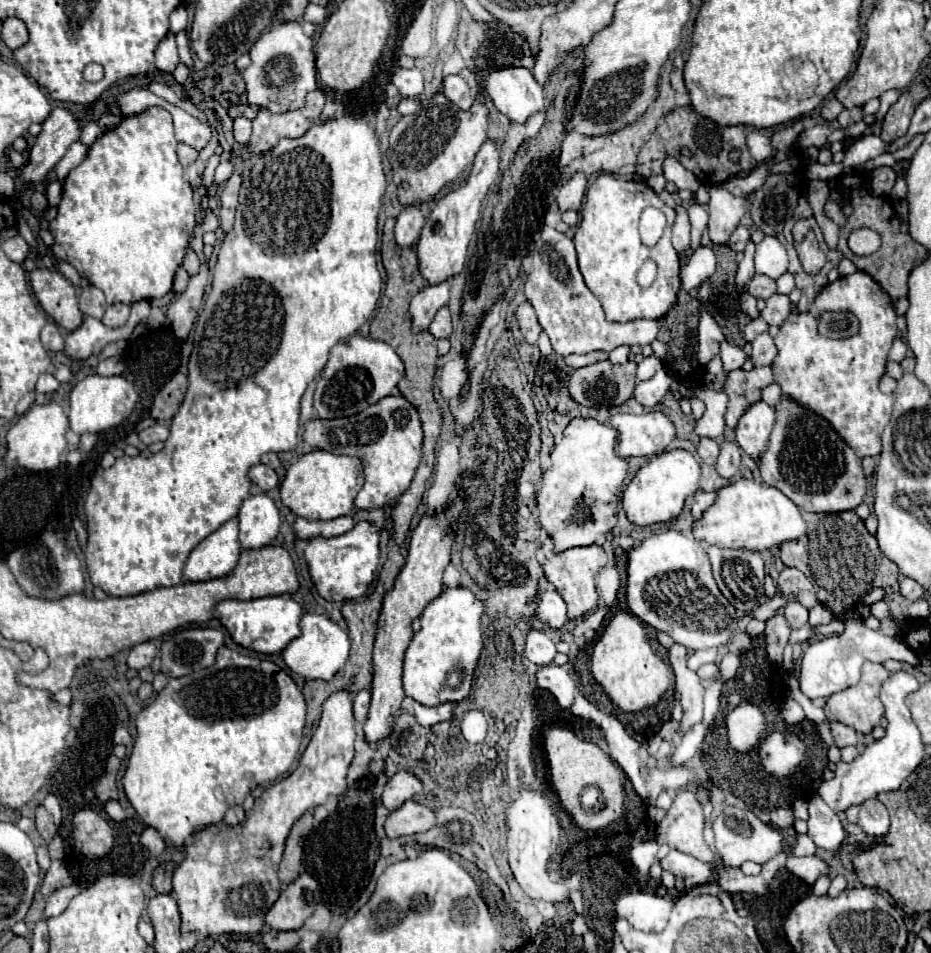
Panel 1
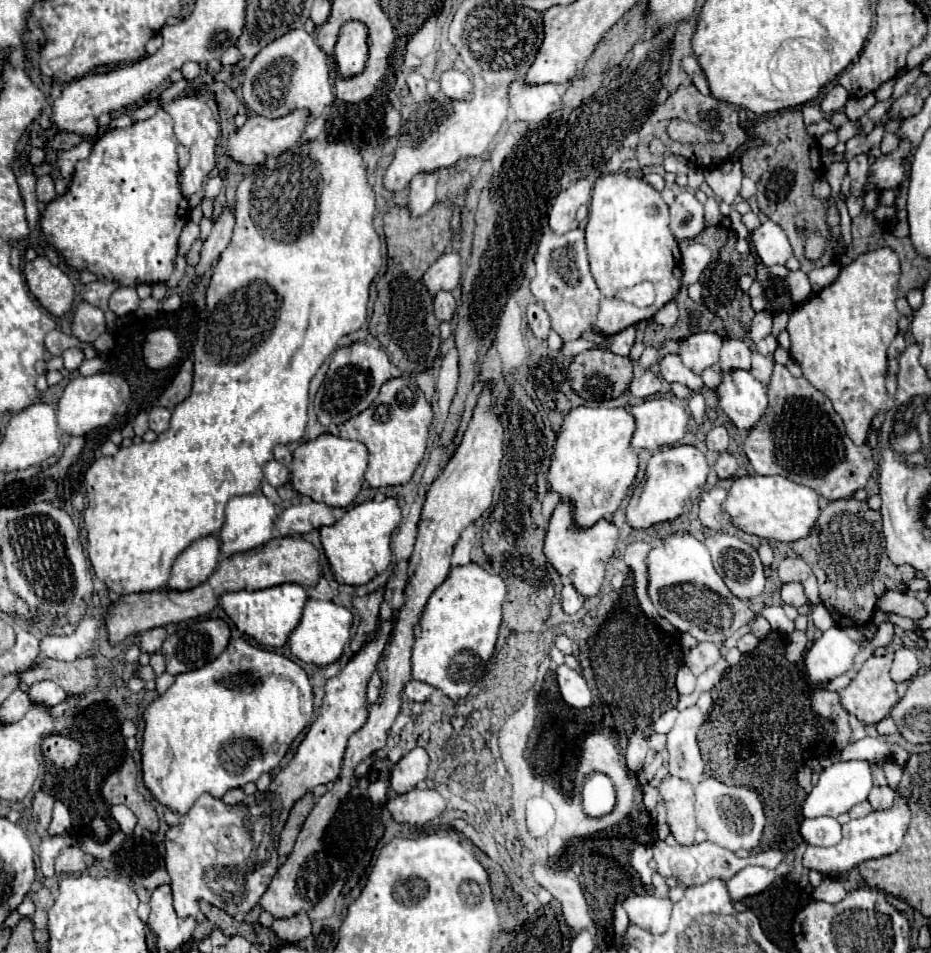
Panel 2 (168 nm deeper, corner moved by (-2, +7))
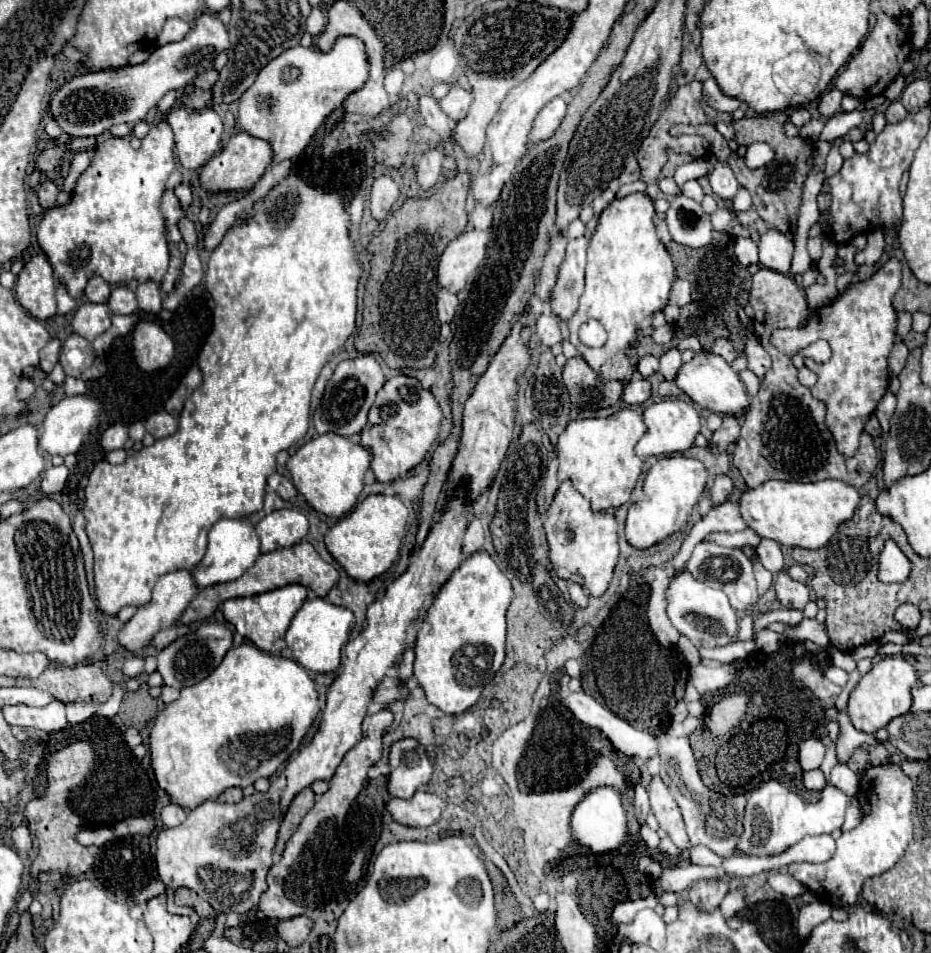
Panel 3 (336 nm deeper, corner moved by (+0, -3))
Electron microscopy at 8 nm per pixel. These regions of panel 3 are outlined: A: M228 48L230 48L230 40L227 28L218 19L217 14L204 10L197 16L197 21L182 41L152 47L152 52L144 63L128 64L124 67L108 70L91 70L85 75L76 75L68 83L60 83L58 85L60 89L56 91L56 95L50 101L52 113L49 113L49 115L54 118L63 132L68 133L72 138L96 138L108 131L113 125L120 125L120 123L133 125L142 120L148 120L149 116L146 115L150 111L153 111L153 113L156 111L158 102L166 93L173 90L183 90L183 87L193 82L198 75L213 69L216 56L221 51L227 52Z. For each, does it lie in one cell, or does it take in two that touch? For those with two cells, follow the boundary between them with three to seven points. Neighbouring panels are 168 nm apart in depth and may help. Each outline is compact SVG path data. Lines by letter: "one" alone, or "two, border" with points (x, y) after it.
A: one

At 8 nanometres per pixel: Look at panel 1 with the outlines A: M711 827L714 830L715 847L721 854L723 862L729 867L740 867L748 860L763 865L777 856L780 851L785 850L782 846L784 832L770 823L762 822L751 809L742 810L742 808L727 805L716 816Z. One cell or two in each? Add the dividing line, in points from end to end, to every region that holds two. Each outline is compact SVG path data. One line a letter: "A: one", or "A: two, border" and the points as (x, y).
A: one

